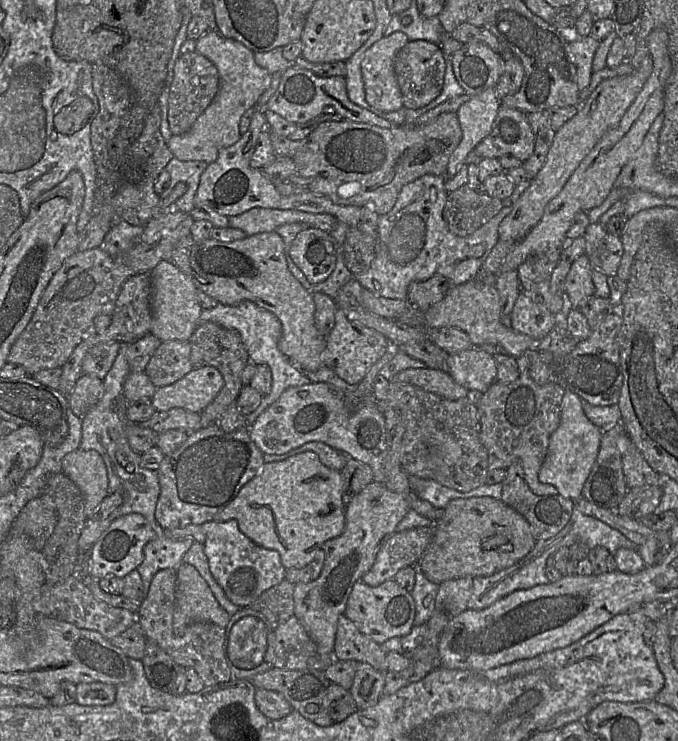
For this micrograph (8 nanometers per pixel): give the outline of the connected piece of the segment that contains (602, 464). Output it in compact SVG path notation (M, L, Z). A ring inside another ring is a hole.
M622 422L603 432L596 461L581 492L591 503L616 511L628 491L618 446L618 439L624 433Z

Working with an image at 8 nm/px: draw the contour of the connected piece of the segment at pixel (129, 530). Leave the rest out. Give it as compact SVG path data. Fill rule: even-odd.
M131 513L119 516L102 533L89 552L90 575L96 580L112 576L124 578L143 562L144 548L156 536L156 530L143 515Z

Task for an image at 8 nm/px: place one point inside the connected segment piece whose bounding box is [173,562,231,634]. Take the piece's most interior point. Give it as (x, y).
(195, 602)

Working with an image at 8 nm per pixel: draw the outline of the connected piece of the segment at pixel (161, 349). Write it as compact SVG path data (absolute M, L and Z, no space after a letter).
M174 340L158 346L144 372L153 385L160 388L180 380L193 369L189 342Z

